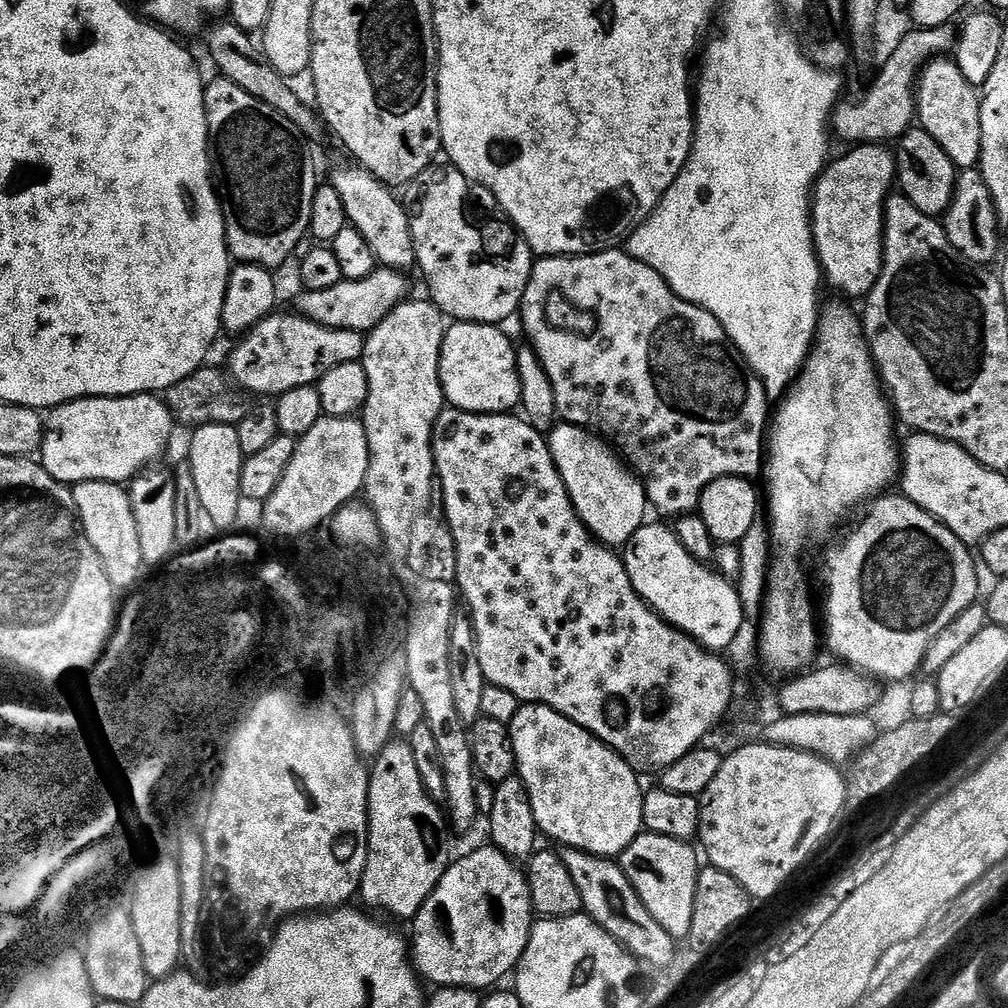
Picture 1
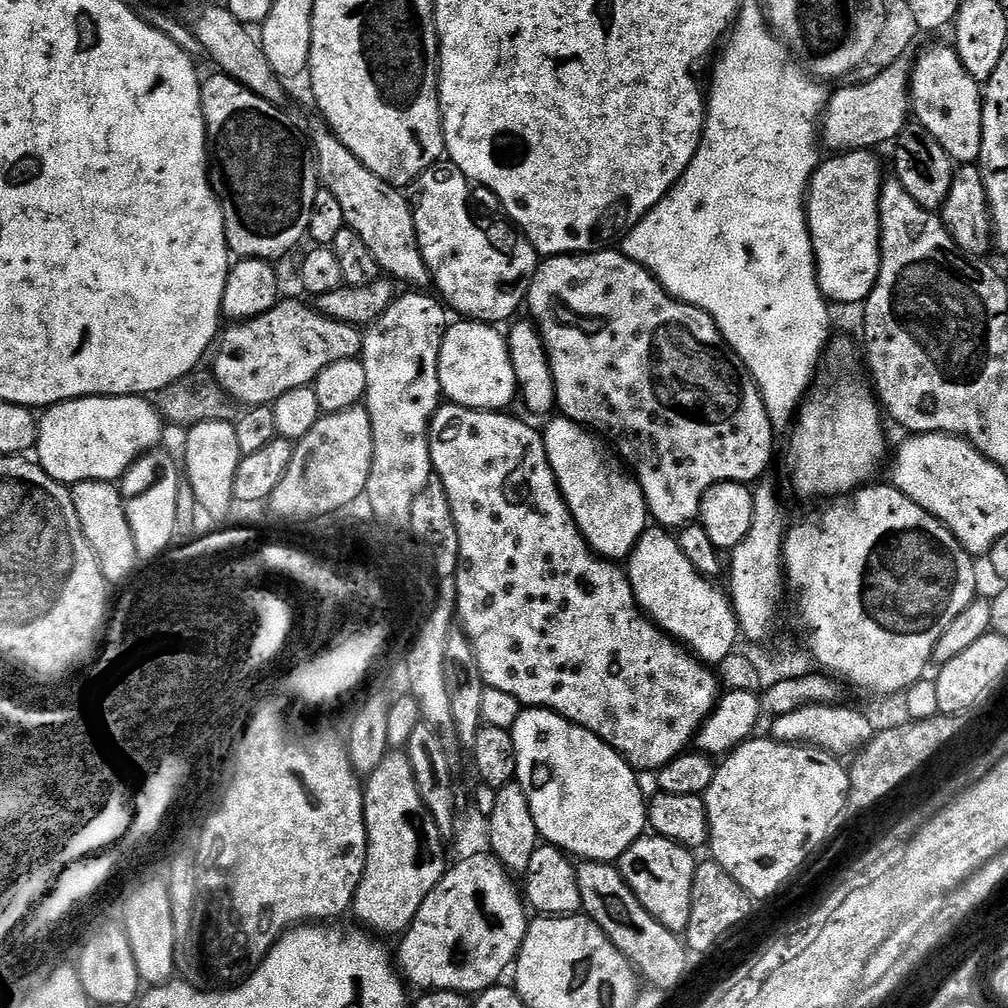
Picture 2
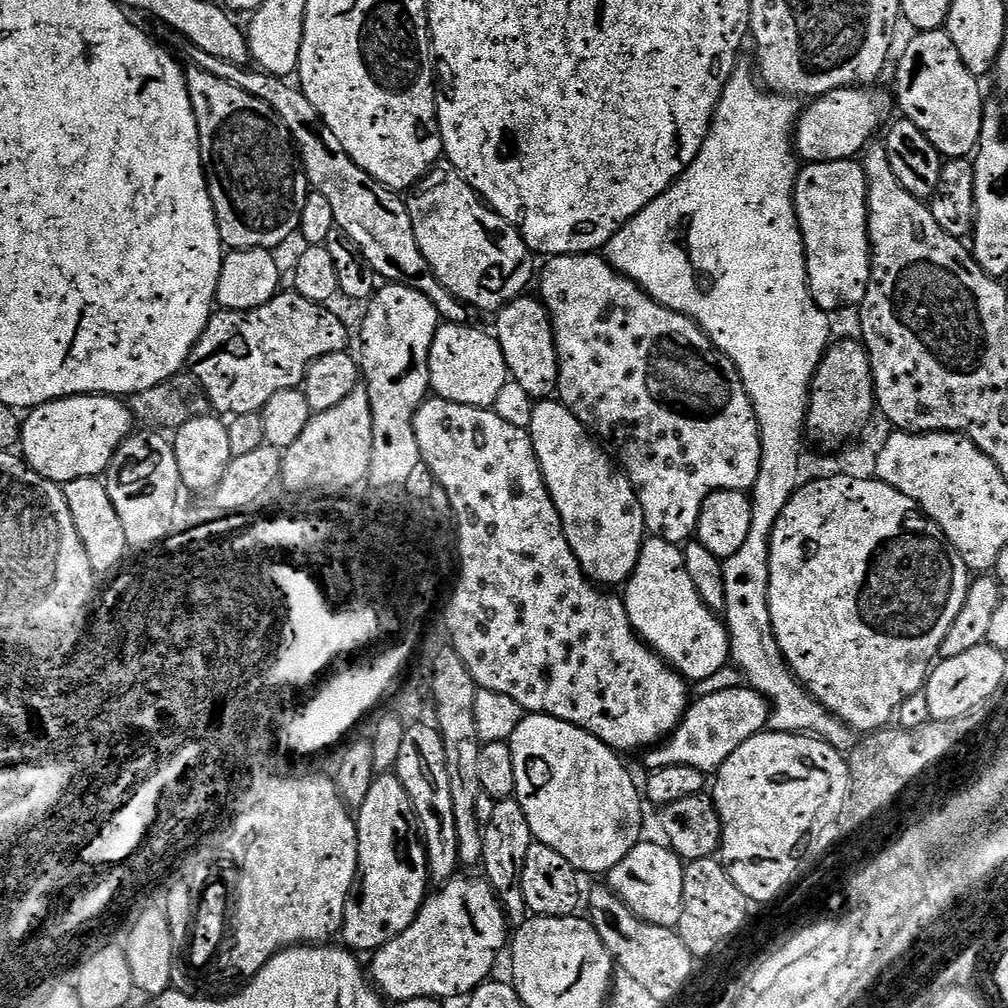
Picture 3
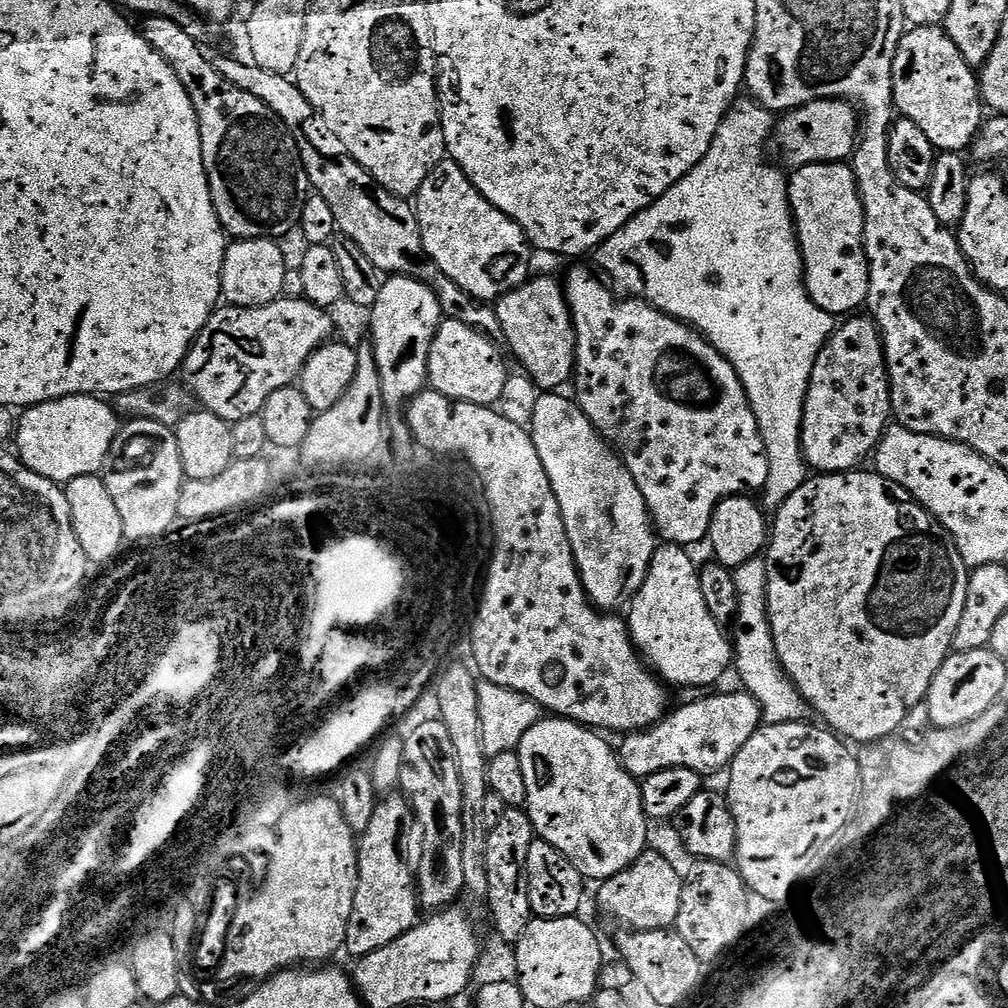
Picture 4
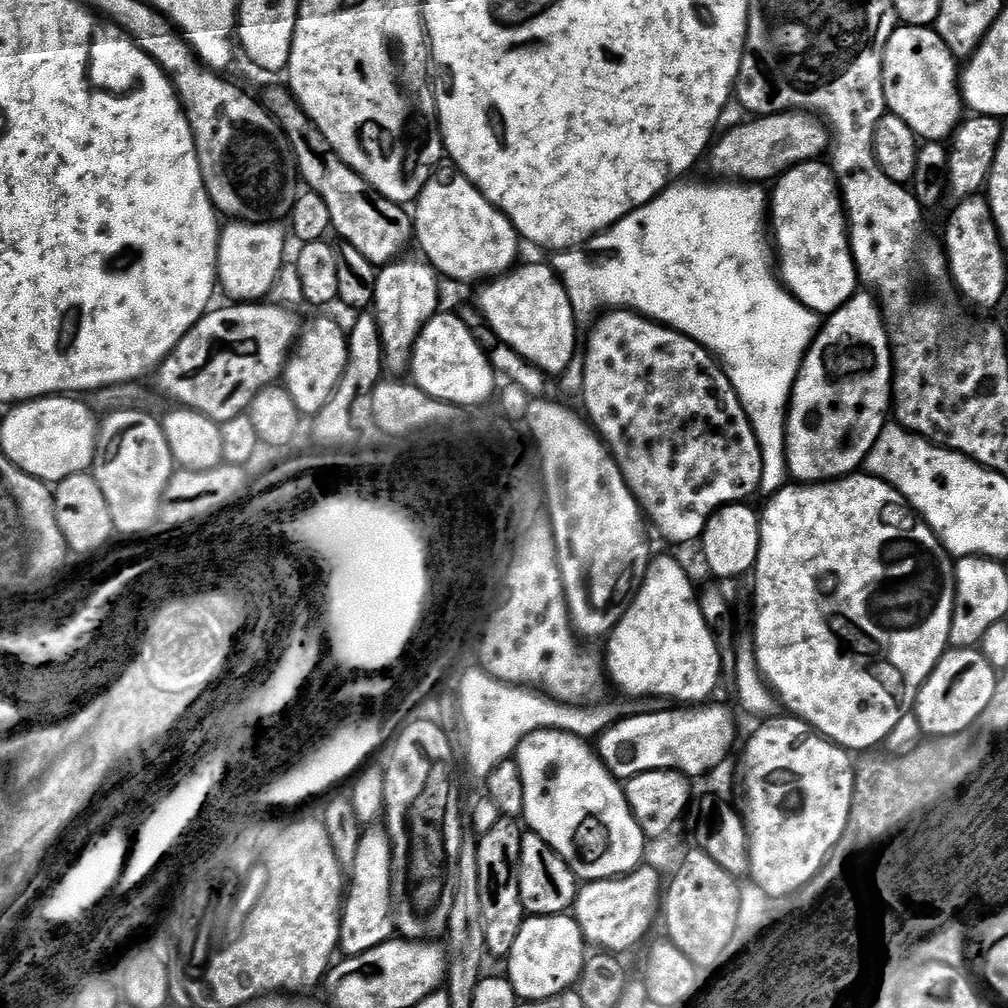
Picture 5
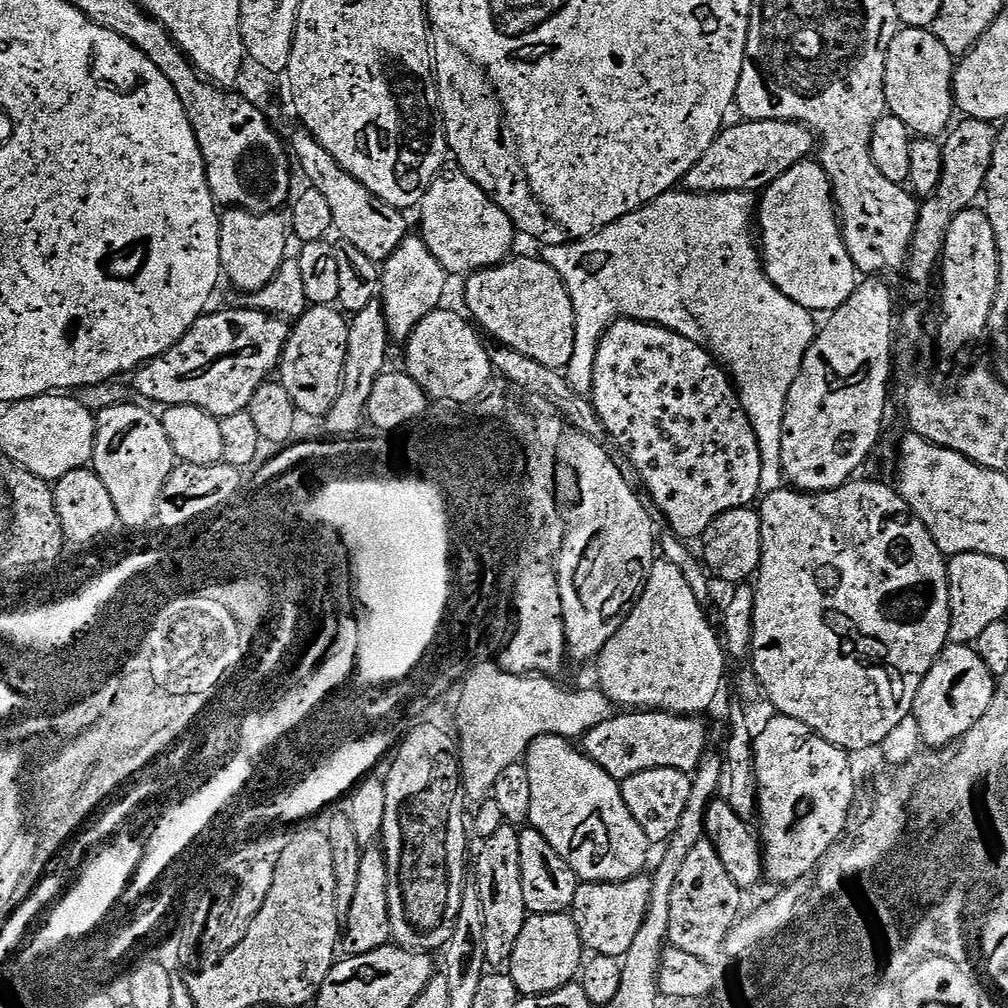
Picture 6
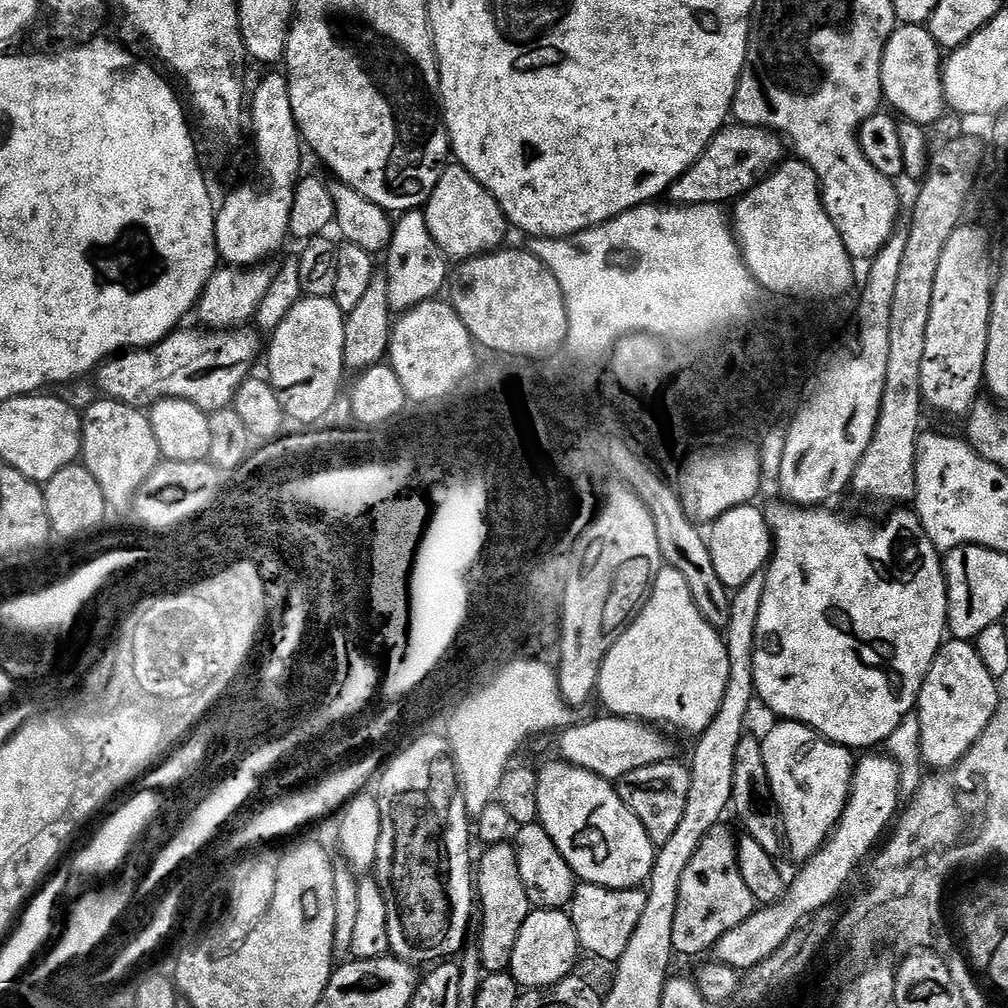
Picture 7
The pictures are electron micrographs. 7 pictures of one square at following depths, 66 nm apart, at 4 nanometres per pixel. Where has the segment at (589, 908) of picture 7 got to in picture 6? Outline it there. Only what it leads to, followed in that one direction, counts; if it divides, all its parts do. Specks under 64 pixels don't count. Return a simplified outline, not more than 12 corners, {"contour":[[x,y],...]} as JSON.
{"contour":[[653,881],[584,882],[574,919],[589,953],[623,958]]}

